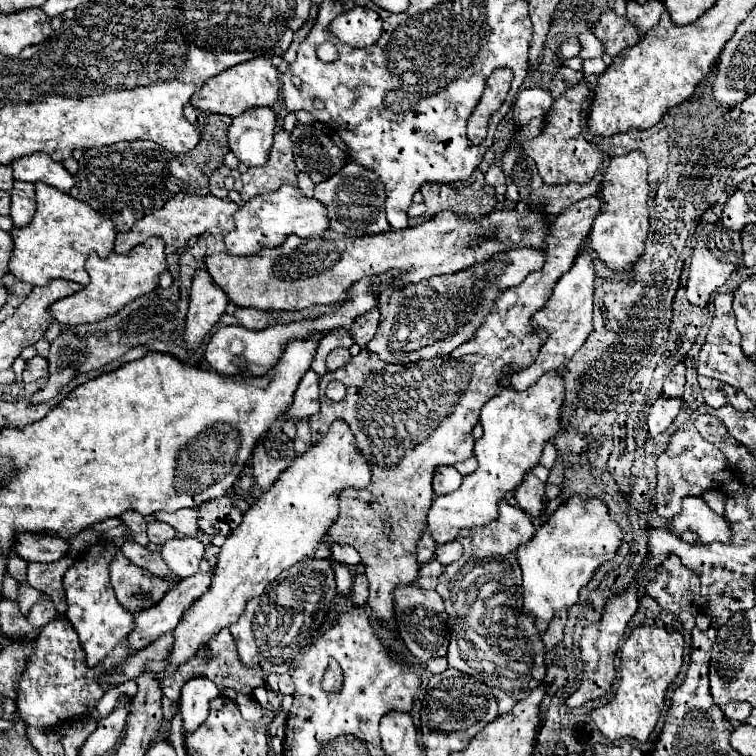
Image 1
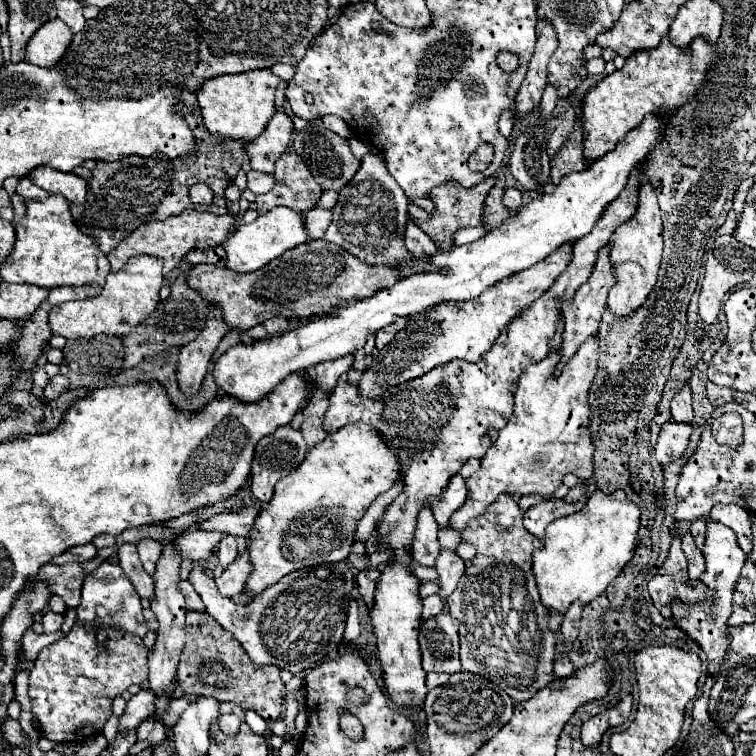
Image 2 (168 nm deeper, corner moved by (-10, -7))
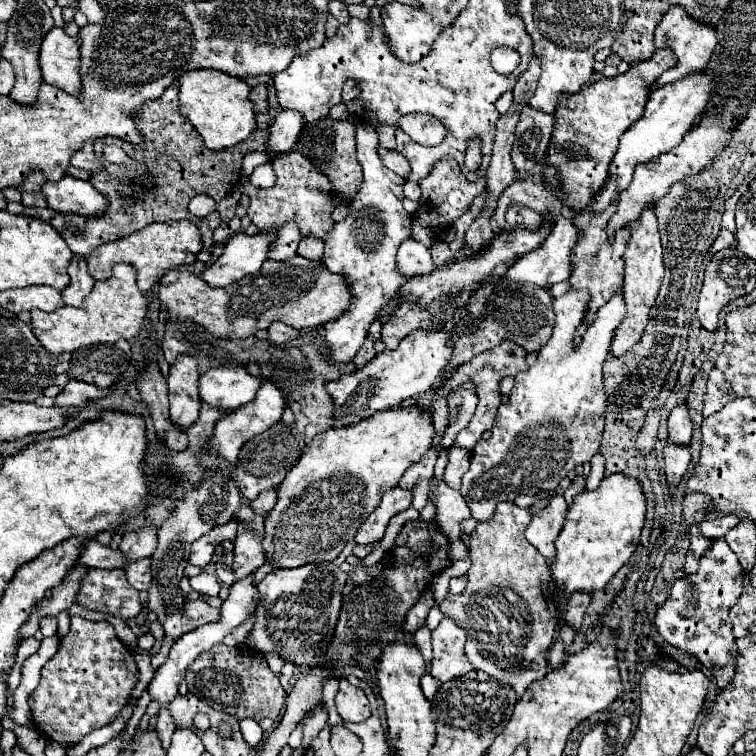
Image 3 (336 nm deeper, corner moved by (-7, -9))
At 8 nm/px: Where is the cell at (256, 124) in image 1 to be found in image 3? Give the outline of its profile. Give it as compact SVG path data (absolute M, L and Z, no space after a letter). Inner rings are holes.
M281 110L277 120L269 128L269 140L265 146L267 154L281 154L289 152L297 142L297 134L301 132L303 118L293 110Z

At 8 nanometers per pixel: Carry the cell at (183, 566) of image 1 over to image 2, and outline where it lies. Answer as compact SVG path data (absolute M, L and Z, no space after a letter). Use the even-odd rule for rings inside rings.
M346 560L304 568L280 578L276 584L272 584L272 588L256 596L248 606L238 606L230 598L222 596L214 580L202 572L202 564L198 562L190 572L190 584L206 604L206 612L224 630L234 634L254 664L274 664L278 668L290 670L292 674L300 674L338 652L346 626L354 576L356 572Z

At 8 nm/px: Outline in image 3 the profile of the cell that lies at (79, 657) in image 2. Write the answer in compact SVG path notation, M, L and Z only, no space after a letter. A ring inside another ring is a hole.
M71 618L71 630L61 640L57 654L41 668L41 682L29 696L29 708L37 728L61 746L79 744L91 730L111 724L125 708L131 690L139 682L133 652L117 638L109 622Z

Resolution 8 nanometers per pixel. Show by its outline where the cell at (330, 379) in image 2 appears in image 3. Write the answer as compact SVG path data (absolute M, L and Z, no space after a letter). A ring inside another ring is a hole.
M359 124L357 160L363 168L363 184L347 206L347 218L343 222L335 222L331 232L325 236L323 262L329 270L349 278L353 294L351 306L345 314L325 324L325 340L329 348L329 356L325 356L325 360L329 364L345 364L357 354L367 338L367 328L373 318L377 318L377 310L381 310L381 306L393 298L397 286L405 282L405 276L399 272L395 260L399 244L411 236L411 214L407 214L401 206L405 180L383 166L377 148L379 140L373 126Z

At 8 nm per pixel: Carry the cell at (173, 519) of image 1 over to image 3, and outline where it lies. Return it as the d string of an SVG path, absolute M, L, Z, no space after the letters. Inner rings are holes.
M269 490L269 492L261 494L257 500L253 500L249 506L251 506L251 510L257 512L257 514L267 514L267 512L275 506L275 500L277 500L275 496L277 496L277 492L275 492L275 490Z

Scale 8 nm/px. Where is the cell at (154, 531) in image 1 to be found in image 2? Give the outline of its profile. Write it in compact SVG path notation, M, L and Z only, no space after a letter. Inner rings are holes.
M188 530L186 534L174 538L174 544L182 558L192 562L206 562L216 548L216 544L224 538L222 532L204 532L204 530Z

